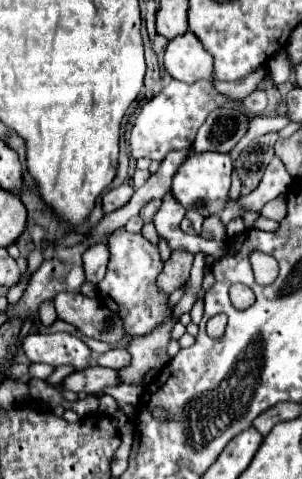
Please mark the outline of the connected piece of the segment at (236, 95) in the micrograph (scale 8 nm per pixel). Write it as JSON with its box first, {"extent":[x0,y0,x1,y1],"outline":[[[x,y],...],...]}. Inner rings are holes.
{"extent":[215,64,267,100],"outline":[[[263,64],[263,66],[259,66],[259,70],[253,70],[247,78],[241,78],[235,82],[217,82],[215,80],[215,88],[233,100],[239,100],[239,98],[245,98],[247,94],[251,94],[265,80],[265,76],[267,76],[267,66]]]}

